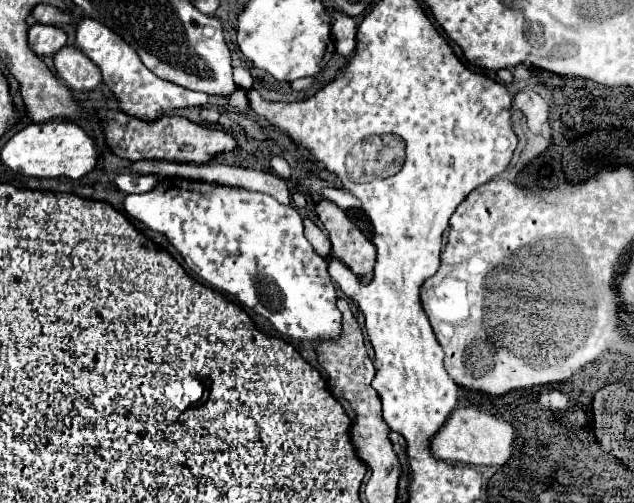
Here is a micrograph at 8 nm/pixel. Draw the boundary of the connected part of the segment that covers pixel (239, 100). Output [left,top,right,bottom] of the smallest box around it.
[221,88,249,112]

